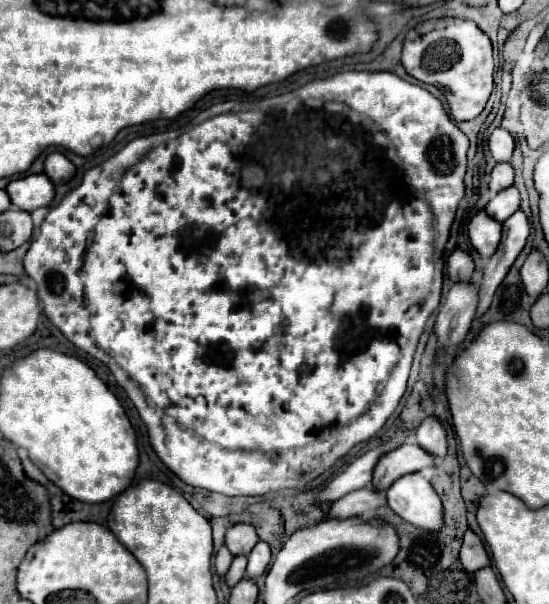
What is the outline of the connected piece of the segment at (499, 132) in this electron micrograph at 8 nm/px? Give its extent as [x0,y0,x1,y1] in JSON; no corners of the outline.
[490,128,514,162]

